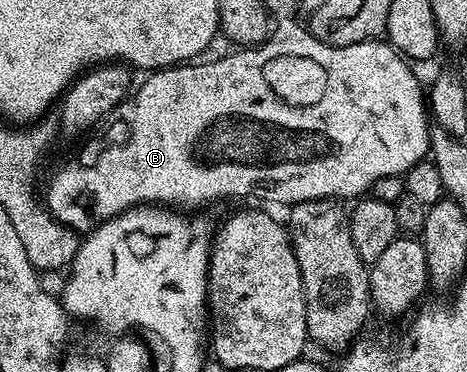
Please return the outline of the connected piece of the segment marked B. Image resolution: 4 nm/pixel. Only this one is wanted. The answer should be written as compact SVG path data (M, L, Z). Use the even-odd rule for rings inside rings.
M283 25L283 29L272 28L267 40L259 45L243 47L235 52L239 53L231 53L220 61L207 61L204 65L180 63L152 72L148 76L151 78L136 91L135 98L133 93L130 99L124 99L102 126L103 141L99 137L88 136L88 141L52 175L51 182L47 185L47 199L45 198L47 212L72 231L87 231L126 209L148 203L174 207L179 211L195 211L198 210L195 209L198 205L207 205L214 197L247 197L250 193L263 201L276 201L284 207L293 206L298 201L325 201L344 199L343 197L359 199L370 190L373 183L377 183L377 179L385 175L406 174L409 167L428 156L431 129L427 125L429 105L425 100L425 89L419 86L414 71L410 69L412 66L386 40L374 39L355 45L333 46L319 41L309 28L299 33L295 25Z

